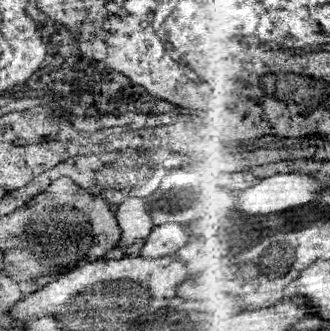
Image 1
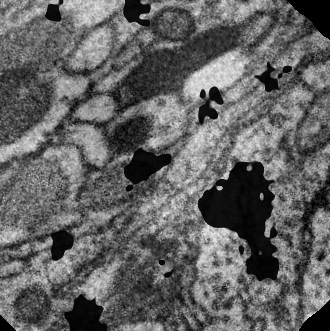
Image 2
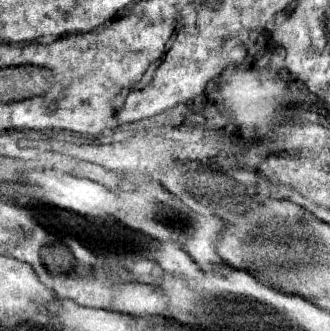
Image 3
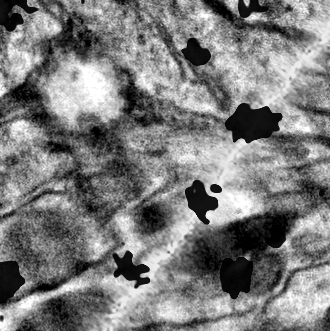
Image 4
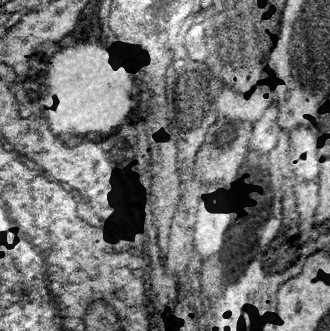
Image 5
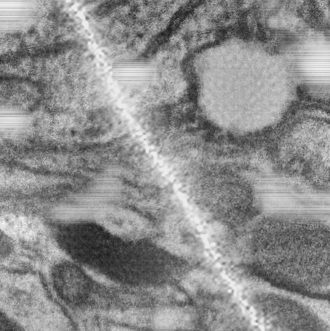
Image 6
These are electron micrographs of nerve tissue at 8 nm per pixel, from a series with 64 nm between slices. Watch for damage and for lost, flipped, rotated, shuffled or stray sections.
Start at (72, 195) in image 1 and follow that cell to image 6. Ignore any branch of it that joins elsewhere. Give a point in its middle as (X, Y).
(296, 247)

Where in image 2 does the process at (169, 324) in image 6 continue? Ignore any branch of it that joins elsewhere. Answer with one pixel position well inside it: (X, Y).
(94, 47)

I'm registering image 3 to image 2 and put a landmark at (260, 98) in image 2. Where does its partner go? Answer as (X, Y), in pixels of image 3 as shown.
(51, 141)

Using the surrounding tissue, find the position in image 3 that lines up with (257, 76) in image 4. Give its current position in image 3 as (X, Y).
(79, 83)

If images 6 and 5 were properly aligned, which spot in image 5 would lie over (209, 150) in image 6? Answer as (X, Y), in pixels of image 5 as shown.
(155, 116)

